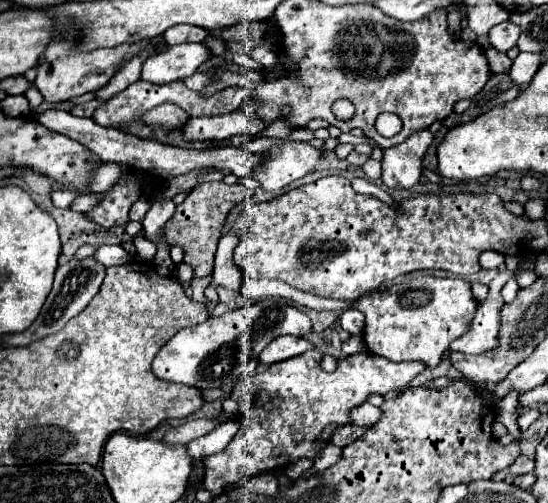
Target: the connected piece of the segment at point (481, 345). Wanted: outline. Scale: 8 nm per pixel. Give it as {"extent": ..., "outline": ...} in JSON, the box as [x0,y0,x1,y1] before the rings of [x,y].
{"extent":[449,255,521,353],"outline":[[[507,255],[505,257],[505,269],[499,271],[499,275],[489,283],[489,295],[485,301],[479,303],[479,309],[471,321],[469,331],[455,339],[451,343],[449,351],[461,351],[461,353],[485,353],[487,349],[495,349],[499,345],[499,309],[503,307],[501,299],[501,287],[509,281],[511,273],[517,269],[521,257]]]}

